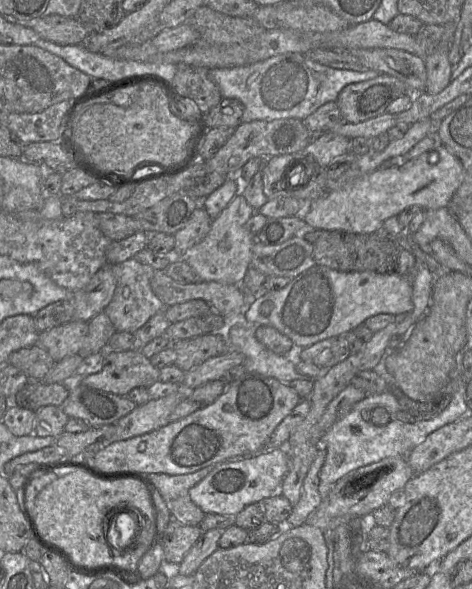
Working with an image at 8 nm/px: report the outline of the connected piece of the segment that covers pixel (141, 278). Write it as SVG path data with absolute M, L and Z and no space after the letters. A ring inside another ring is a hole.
M134 257L113 265L116 288L111 301L104 312L109 317L116 331L135 333L152 316L165 309L164 303L152 291L150 280L156 270L142 264Z

